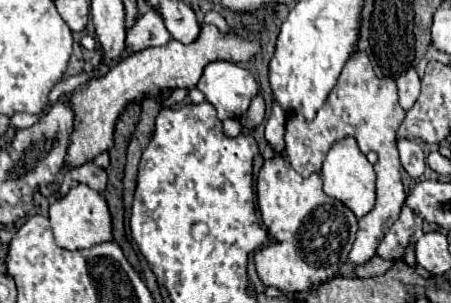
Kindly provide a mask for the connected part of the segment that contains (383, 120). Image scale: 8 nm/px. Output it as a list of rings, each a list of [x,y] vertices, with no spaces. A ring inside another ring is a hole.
[[[355,52],[349,58],[349,62],[345,64],[339,76],[339,82],[331,90],[323,108],[317,112],[315,122],[305,122],[305,118],[295,114],[287,118],[287,132],[285,132],[287,160],[301,176],[321,172],[329,148],[333,146],[335,140],[345,136],[353,136],[363,154],[371,150],[379,154],[379,166],[375,166],[377,200],[373,210],[367,216],[359,218],[359,230],[355,244],[349,252],[349,264],[365,264],[367,260],[371,260],[371,256],[375,256],[379,240],[385,236],[387,228],[399,218],[401,206],[405,202],[405,188],[401,182],[401,162],[395,144],[395,132],[401,126],[403,118],[405,118],[405,110],[397,102],[395,82],[391,78],[379,80],[371,68],[369,56],[363,52]]]

